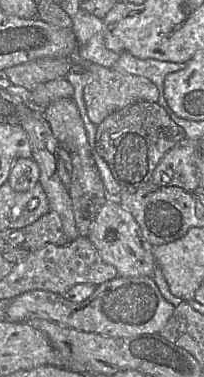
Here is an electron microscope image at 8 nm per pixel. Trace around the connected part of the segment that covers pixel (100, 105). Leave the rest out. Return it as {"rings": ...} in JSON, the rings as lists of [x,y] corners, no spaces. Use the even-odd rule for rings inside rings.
{"rings":[[[89,64],[87,71],[90,73],[90,80],[84,87],[83,97],[88,117],[96,125],[99,125],[111,113],[134,102],[157,102],[158,100],[158,88],[144,76],[123,74],[98,64]]]}

